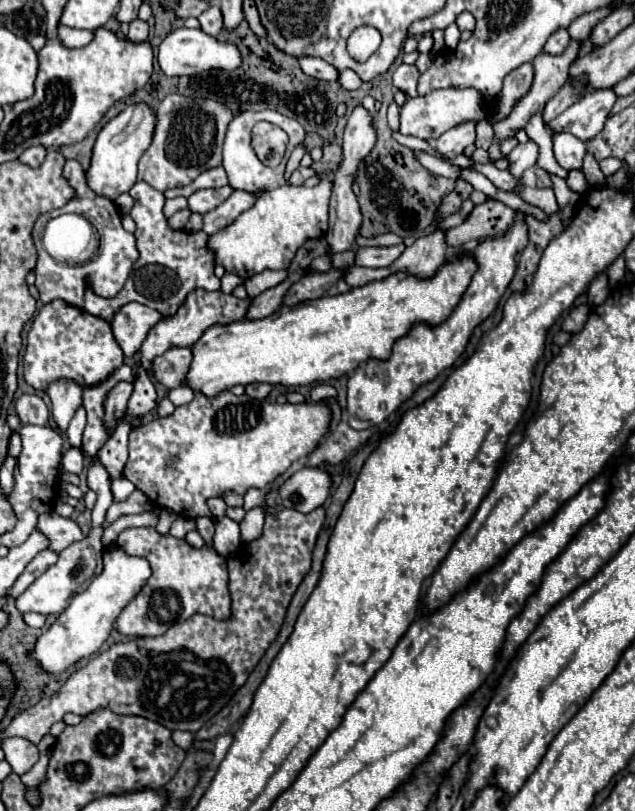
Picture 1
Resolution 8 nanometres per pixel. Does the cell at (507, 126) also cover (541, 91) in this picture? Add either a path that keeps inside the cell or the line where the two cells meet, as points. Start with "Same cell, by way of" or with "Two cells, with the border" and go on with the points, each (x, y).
Same cell, by way of (525, 109)

